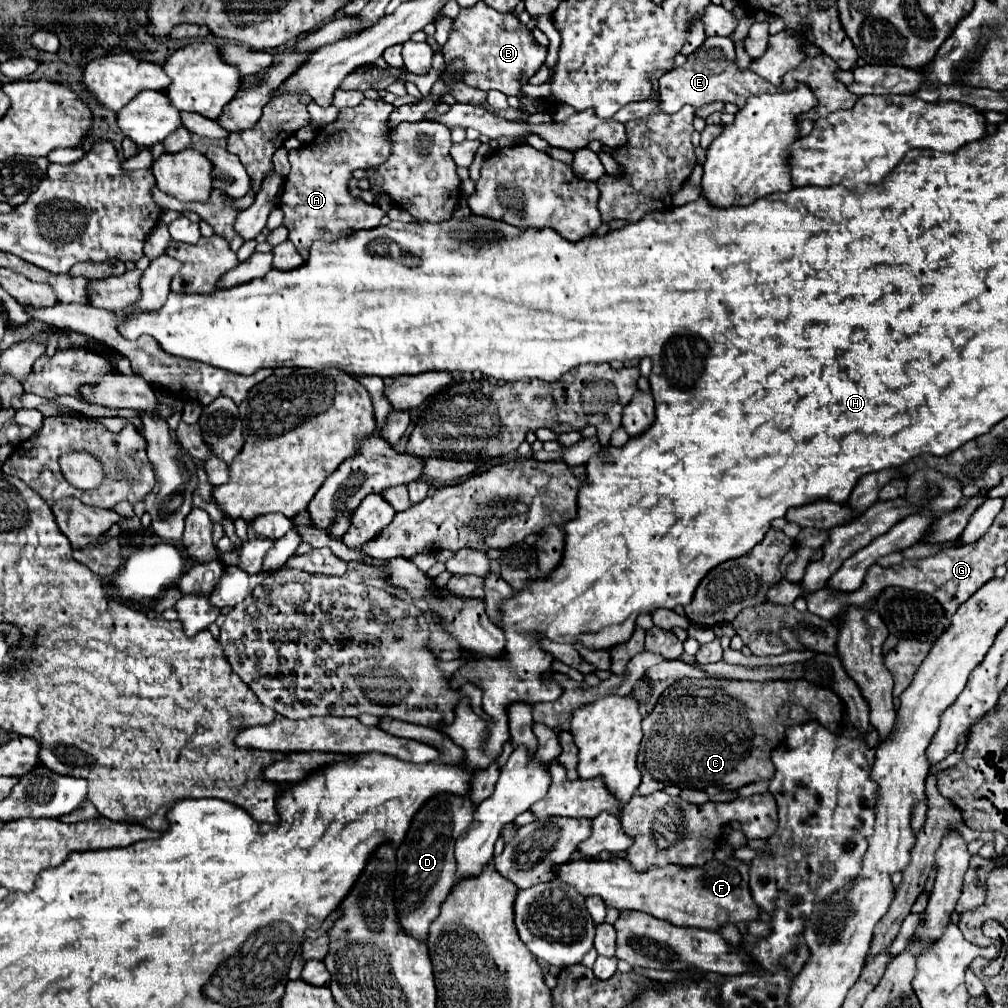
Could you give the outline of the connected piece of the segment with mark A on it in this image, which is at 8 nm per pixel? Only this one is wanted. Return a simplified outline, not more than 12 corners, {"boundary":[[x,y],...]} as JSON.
{"boundary":[[378,99],[342,109],[288,153],[280,195],[288,239],[378,227],[375,204],[350,195],[360,167],[390,157],[390,113]]}

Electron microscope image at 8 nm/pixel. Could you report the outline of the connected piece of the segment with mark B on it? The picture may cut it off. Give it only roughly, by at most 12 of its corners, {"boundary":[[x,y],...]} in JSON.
{"boundary":[[460,9],[442,51],[466,85],[520,95],[546,47],[516,15]]}

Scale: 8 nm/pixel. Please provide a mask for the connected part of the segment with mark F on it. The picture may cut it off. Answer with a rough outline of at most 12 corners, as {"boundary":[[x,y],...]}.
{"boundary":[[578,859],[554,877],[606,907],[718,931],[758,917],[748,865]]}

